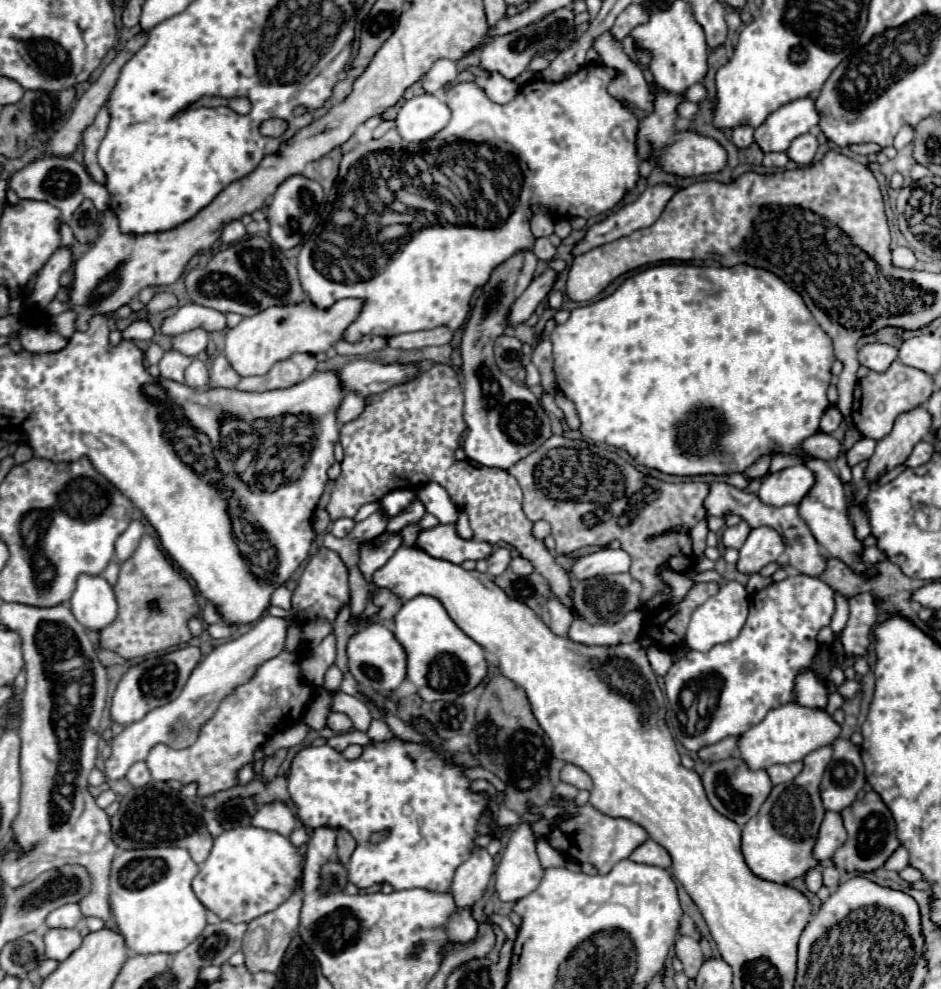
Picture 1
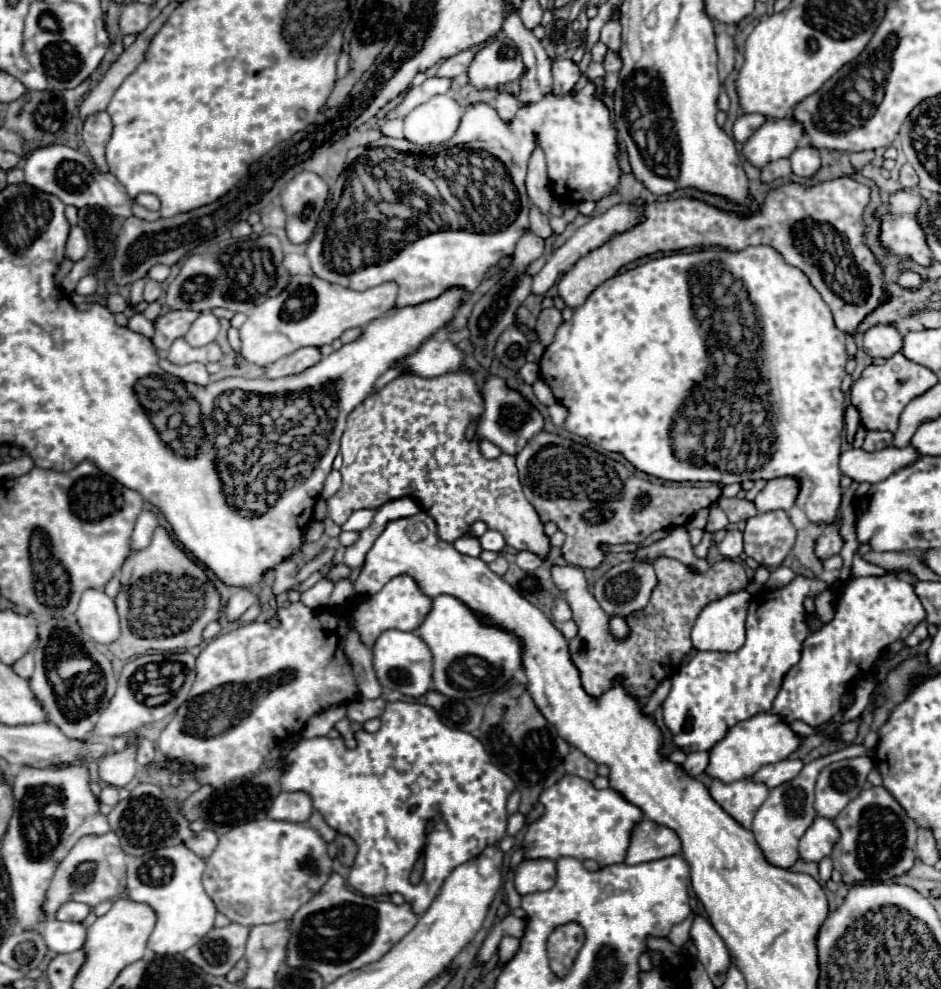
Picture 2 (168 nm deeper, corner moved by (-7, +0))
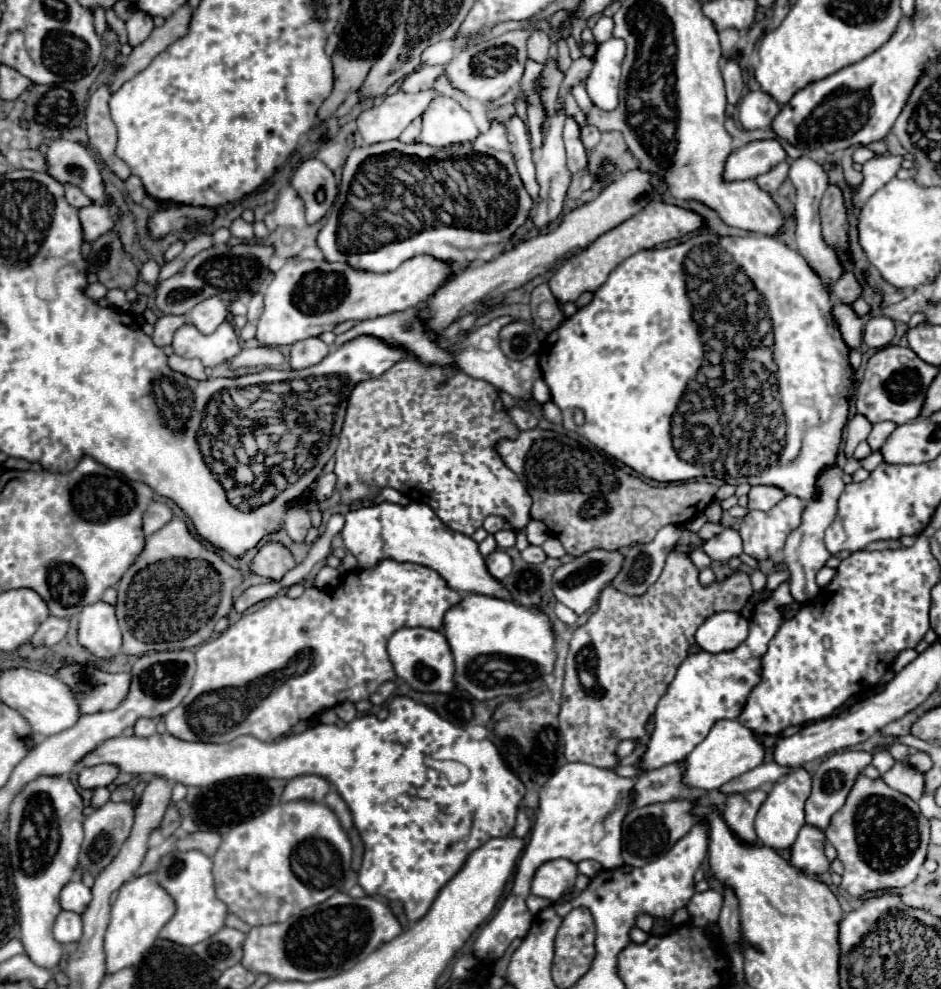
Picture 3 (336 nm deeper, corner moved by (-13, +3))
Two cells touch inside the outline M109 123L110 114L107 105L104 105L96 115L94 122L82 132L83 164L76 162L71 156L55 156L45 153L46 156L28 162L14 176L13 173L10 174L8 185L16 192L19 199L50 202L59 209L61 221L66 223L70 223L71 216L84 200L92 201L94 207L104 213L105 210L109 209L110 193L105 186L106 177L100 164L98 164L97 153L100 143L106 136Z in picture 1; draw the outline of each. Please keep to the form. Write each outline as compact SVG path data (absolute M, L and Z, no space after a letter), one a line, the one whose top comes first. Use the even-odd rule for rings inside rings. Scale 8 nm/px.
M104 105L96 115L94 122L82 132L81 150L83 154L83 165L90 177L99 184L106 183L106 177L100 164L98 164L97 153L100 143L106 136L110 123L110 114L107 105Z
M48 153L45 155L28 162L14 176L13 173L10 174L8 185L19 199L50 202L59 209L61 221L66 223L70 223L71 216L84 200L92 201L101 213L109 209L110 193L105 184L95 182L82 163L76 162L71 156L55 156Z

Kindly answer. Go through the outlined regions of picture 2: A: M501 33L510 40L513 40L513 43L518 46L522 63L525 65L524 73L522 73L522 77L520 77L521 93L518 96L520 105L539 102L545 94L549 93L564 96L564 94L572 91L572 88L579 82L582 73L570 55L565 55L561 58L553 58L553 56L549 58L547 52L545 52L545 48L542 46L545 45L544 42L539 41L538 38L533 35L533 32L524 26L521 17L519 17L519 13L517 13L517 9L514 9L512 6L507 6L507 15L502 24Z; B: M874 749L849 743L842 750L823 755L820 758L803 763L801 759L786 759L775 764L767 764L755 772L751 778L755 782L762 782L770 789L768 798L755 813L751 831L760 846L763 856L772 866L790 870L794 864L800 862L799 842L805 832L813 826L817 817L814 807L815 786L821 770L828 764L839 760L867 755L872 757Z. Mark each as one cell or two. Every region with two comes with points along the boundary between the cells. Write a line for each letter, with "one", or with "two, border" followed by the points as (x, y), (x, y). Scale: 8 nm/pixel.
A: two, border (554, 58), (551, 63), (552, 92)
B: two, border (804, 763), (794, 777), (770, 789)

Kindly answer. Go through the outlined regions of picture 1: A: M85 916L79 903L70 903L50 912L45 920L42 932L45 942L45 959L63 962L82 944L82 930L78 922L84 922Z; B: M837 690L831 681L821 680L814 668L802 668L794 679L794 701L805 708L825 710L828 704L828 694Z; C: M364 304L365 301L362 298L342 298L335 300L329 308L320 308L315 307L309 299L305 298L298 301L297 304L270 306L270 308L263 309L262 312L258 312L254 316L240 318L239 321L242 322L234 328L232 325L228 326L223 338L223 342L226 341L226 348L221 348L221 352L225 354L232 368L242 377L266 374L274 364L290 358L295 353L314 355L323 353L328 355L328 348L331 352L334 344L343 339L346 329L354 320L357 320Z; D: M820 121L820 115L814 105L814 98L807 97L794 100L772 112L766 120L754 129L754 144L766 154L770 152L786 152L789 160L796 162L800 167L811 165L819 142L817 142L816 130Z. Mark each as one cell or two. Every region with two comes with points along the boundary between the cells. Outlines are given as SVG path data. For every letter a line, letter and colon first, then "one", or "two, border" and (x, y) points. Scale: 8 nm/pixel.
A: two, border (45, 928), (61, 928), (77, 928)
B: one
C: one
D: two, border (813, 132), (799, 135), (788, 146), (787, 151)

